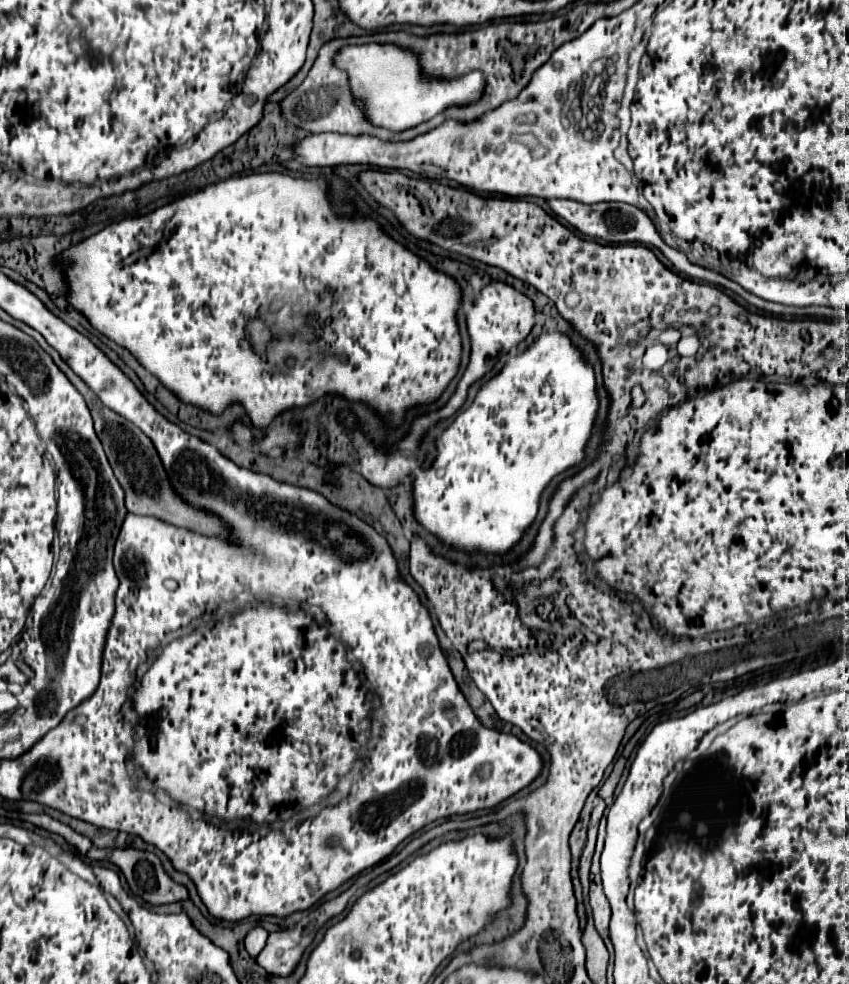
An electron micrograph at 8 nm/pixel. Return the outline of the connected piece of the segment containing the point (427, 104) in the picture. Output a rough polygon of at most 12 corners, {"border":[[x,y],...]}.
{"border":[[345,47],[357,105],[391,131],[481,97],[485,79],[423,77],[413,51]]}

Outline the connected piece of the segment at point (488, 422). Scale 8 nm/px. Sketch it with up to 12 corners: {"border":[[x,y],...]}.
{"border":[[541,333],[415,475],[443,543],[505,553],[583,459],[593,369]]}

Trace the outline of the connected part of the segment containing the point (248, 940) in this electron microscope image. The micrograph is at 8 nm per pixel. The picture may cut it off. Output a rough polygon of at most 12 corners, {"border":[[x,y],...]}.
{"border":[[255,927],[245,937],[245,949],[255,959],[265,943],[267,931]]}

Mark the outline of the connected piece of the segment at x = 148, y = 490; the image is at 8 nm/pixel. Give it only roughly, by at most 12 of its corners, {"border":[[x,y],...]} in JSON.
{"border":[[39,343],[85,397],[125,507],[207,535],[215,517],[185,505],[141,429],[105,407],[59,353]]}

